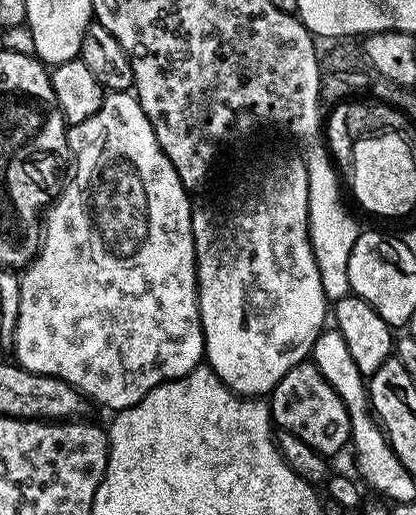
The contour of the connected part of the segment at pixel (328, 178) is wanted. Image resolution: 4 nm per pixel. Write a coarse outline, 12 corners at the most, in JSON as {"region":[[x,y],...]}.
{"region":[[325,150],[305,156],[310,244],[327,300],[351,294],[360,226]]}

